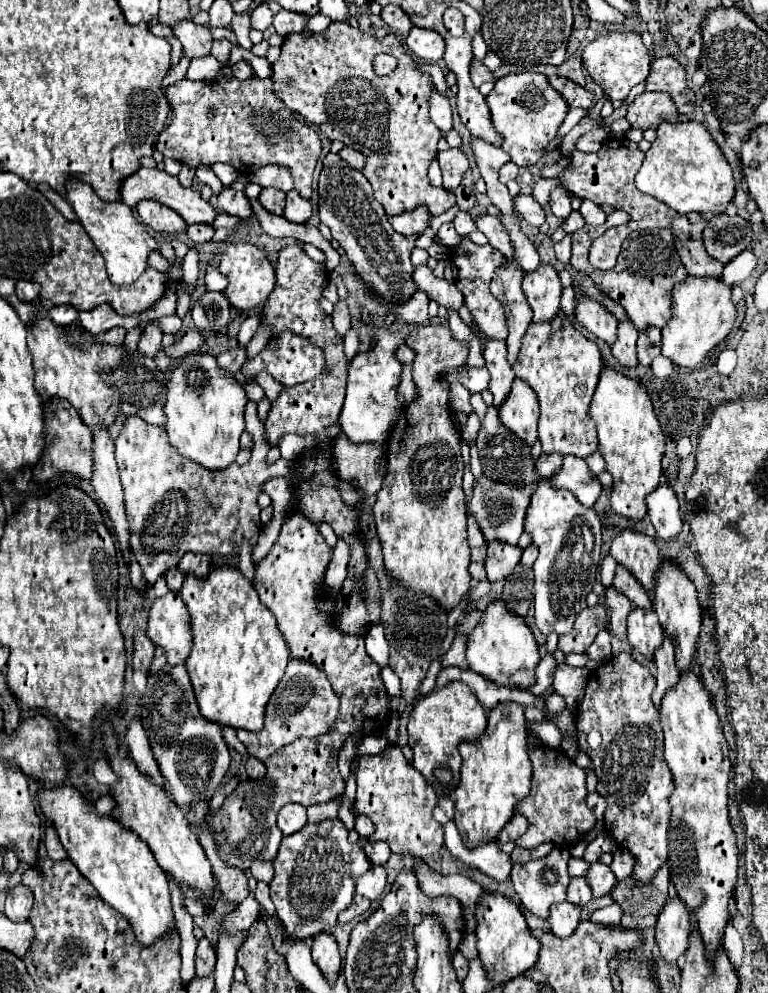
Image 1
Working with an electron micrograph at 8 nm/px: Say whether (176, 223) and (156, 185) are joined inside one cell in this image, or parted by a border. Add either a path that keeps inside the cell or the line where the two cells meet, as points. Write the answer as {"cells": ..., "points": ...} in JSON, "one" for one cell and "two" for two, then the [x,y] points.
{"cells":"two","points":[[135,207],[138,203],[143,202],[143,200],[151,199],[153,202],[161,203],[161,206],[170,207],[177,214],[180,214],[187,225]]}

